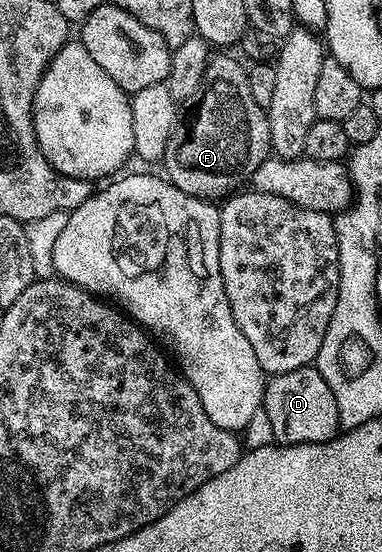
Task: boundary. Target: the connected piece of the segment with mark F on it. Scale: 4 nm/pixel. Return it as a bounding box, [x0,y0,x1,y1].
[162,57,271,200]

